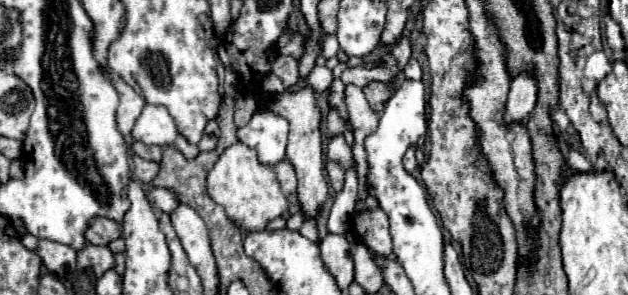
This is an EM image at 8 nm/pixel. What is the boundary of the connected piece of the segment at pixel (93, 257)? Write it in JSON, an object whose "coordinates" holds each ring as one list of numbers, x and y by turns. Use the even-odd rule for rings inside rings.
{"coordinates":[[86,243,84,249,78,251,78,271,92,273,94,277,102,277,106,269,114,267,114,257,108,247]]}

